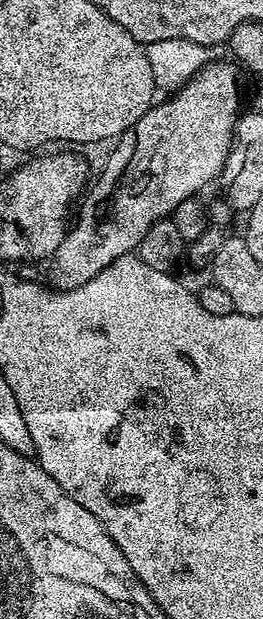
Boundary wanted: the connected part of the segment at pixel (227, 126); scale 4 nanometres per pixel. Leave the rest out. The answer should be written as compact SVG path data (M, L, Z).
M211 61L199 69L183 87L163 98L166 99L163 103L162 100L155 102L148 113L140 117L140 121L132 129L134 148L125 160L128 169L116 179L118 188L115 189L114 196L109 199L106 192L91 190L81 200L82 212L78 215L78 224L75 227L73 224L67 230L64 241L54 250L54 268L50 271L49 283L51 288L59 291L76 289L120 257L137 252L144 233L148 233L148 229L152 229L156 221L172 216L181 202L195 198L202 193L198 191L204 190L213 179L215 182L221 176L222 166L232 145L234 127L238 124L238 106L242 103L238 96L238 74L239 68L233 62Z

